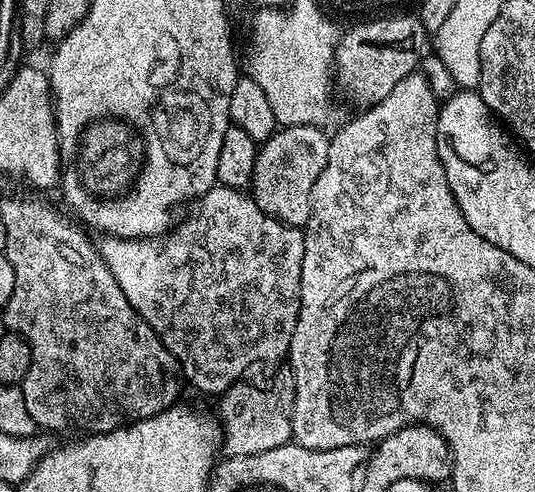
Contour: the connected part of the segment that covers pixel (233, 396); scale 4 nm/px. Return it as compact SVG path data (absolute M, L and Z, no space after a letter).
M289 369L276 372L267 387L257 387L256 384L250 382L233 383L217 400L219 403L216 415L222 424L222 447L227 456L268 453L268 449L276 449L280 445L291 442L292 439L292 409L296 397L294 372Z

